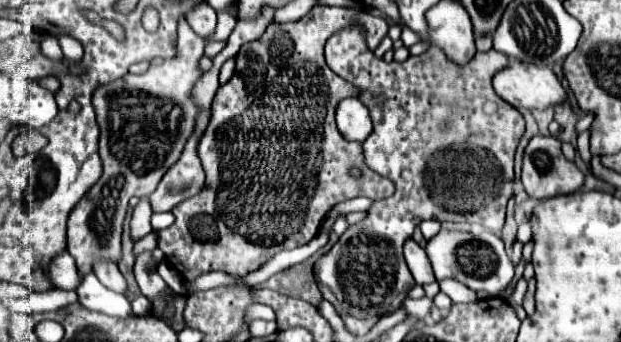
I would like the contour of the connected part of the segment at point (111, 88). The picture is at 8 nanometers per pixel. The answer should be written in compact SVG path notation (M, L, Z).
M179 20L179 42L177 42L177 56L165 60L159 66L151 66L147 72L135 76L127 74L119 80L113 80L109 84L103 84L93 94L93 108L97 114L97 124L101 128L99 136L99 156L103 162L103 176L99 178L99 184L87 192L87 196L73 208L69 222L67 222L67 252L75 258L79 278L83 280L85 274L91 272L91 260L95 256L99 258L113 258L119 260L121 256L121 224L127 212L127 202L131 196L147 196L151 194L163 174L179 160L185 142L195 130L195 120L199 114L199 106L193 102L191 90L195 88L197 80L203 76L203 70L199 68L199 60L203 56L205 40L195 36L195 32L189 28L187 20Z

